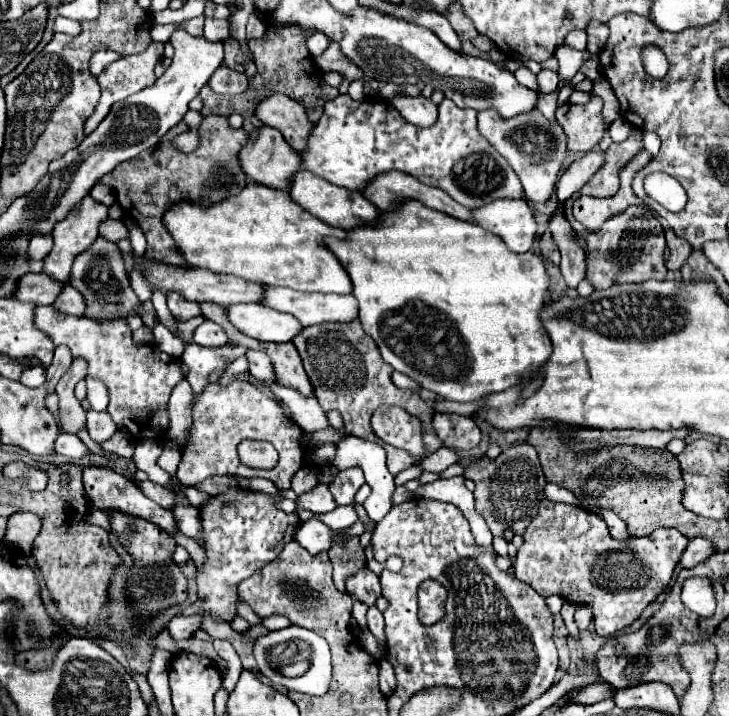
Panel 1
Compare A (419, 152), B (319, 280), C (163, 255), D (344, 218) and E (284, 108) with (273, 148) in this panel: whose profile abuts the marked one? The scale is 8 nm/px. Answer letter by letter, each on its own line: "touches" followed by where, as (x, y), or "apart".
A: touches (299, 159)
B: touches (267, 185)
C: touches (238, 162)
D: touches (291, 178)
E: touches (282, 136)

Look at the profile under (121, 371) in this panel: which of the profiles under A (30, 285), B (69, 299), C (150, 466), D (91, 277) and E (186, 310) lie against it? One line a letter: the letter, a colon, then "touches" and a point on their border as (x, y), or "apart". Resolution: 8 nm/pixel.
A: touches (43, 305)
B: touches (65, 314)
C: touches (149, 438)
D: touches (103, 322)
E: apart

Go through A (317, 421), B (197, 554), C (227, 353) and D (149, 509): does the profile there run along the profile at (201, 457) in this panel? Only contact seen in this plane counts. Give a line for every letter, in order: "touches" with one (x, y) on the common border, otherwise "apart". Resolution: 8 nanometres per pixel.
A: touches (298, 426)
B: apart
C: touches (199, 395)
D: apart

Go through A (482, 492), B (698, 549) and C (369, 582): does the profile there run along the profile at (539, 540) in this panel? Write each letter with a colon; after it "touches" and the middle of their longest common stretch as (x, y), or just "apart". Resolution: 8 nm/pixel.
A: touches (534, 517)
B: touches (681, 553)
C: apart

